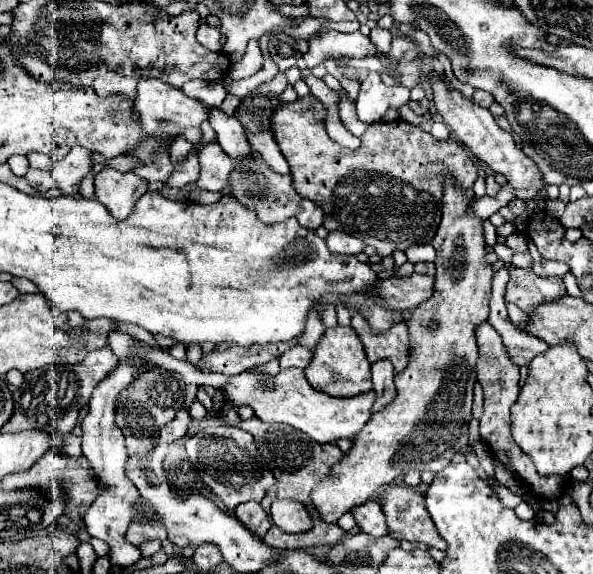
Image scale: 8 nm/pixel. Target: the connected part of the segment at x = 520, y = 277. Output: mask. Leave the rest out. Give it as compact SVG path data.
M510 267L508 273L510 281L506 287L506 301L516 303L524 311L566 295L564 283L558 277L540 277L532 269L518 267Z

